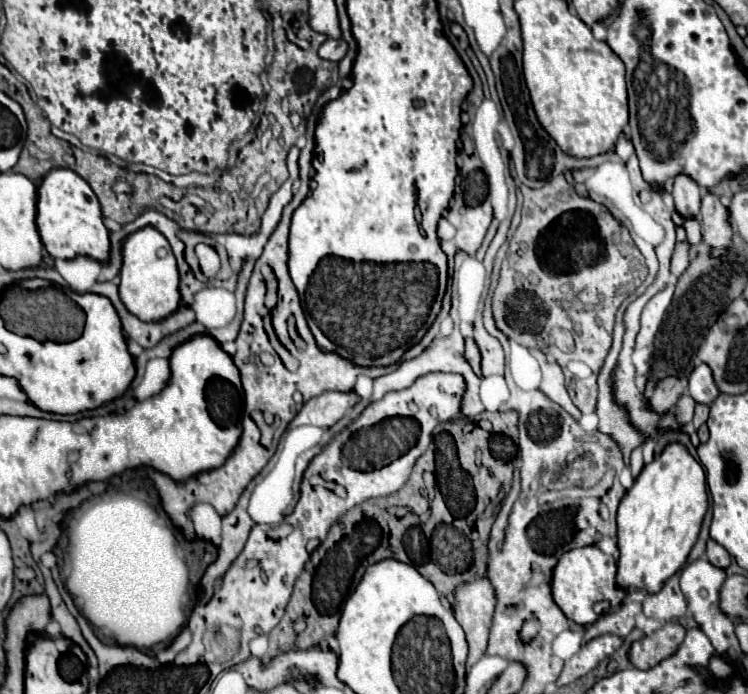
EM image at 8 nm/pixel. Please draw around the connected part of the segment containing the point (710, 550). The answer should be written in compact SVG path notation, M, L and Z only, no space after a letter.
M709 540L709 542L707 542L707 560L709 560L711 564L719 566L719 568L727 568L729 562L731 562L731 556L729 556L729 552L727 552L723 546L719 546L715 540Z

